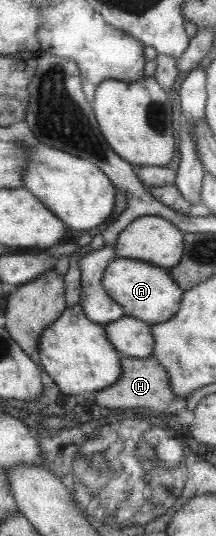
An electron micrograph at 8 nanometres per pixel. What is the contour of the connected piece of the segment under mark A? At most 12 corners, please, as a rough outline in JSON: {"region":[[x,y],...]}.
{"region":[[116,257],[101,285],[124,316],[154,325],[183,291],[166,268]]}

